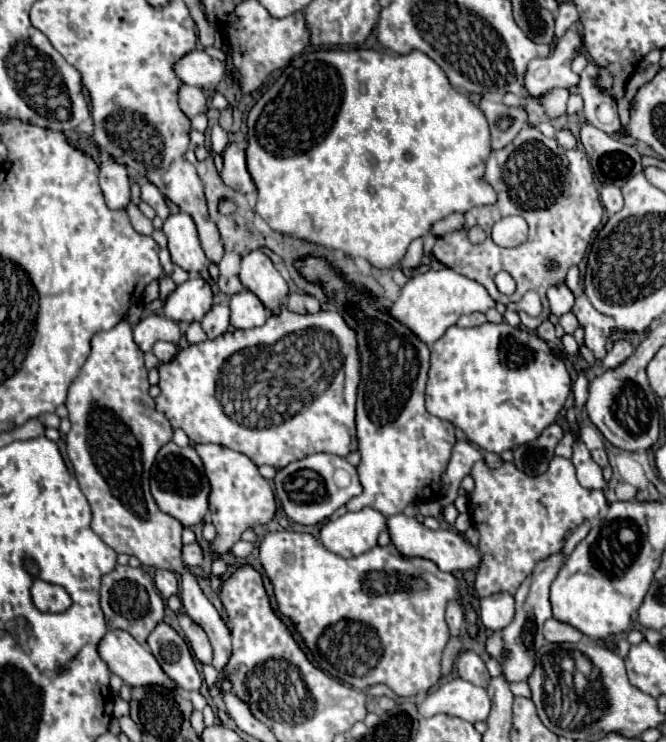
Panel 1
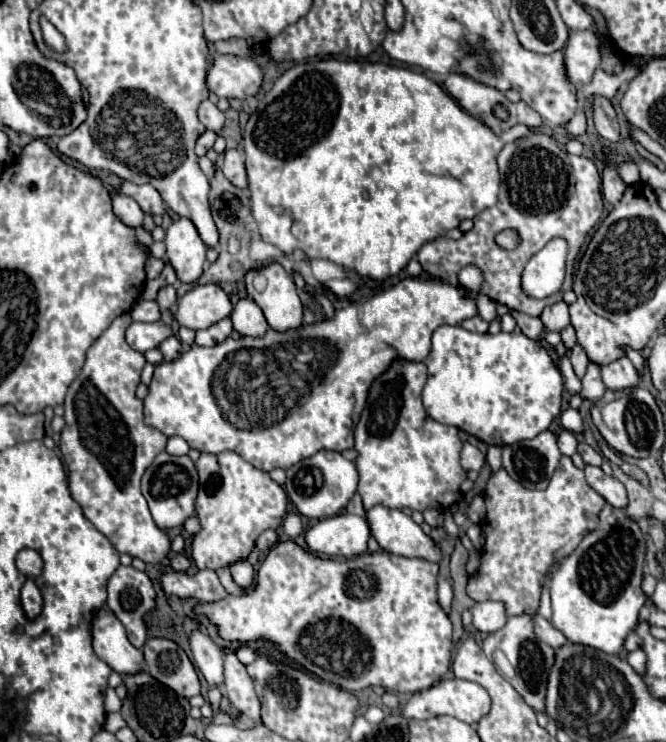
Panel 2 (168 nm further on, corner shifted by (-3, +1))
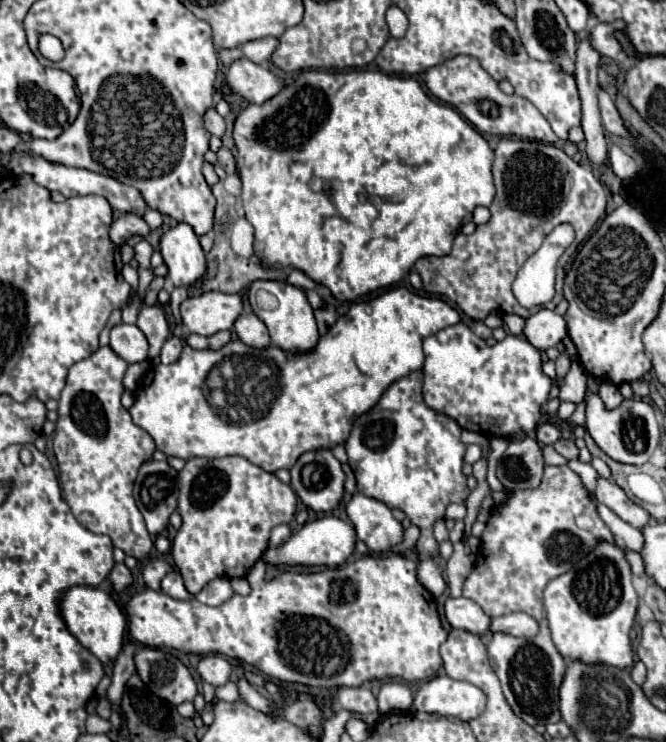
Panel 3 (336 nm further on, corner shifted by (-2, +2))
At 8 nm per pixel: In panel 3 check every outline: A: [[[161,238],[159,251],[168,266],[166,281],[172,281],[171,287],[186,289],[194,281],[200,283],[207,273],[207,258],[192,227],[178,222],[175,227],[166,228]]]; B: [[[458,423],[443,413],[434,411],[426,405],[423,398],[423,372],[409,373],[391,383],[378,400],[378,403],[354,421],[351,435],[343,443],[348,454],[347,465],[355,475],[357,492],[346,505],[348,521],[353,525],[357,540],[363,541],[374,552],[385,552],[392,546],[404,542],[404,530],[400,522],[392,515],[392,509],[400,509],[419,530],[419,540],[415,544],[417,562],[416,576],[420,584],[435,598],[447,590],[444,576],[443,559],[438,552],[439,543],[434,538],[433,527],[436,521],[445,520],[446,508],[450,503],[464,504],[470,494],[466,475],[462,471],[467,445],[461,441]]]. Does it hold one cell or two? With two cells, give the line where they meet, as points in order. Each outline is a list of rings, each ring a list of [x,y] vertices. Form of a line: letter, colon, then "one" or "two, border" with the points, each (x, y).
A: one
B: two, border (357, 492), (379, 500), (390, 510)

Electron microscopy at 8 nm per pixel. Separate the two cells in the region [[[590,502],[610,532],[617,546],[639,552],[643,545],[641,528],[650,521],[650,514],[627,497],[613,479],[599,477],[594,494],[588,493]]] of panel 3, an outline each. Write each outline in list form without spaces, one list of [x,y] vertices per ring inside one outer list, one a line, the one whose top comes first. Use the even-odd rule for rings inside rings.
[[[599,477],[597,480],[594,496],[599,503],[603,503],[618,515],[625,523],[629,523],[635,529],[641,530],[650,521],[650,514],[640,505],[627,497],[626,493],[616,485],[613,479]]]
[[[588,493],[590,502],[596,506],[596,512],[605,525],[607,525],[610,532],[612,532],[614,543],[617,546],[631,549],[631,551],[639,552],[643,545],[643,535],[641,530],[635,529],[629,523],[625,523],[622,519],[618,518],[618,515],[611,511],[609,507],[606,507],[603,503],[599,503],[597,498],[592,494]]]

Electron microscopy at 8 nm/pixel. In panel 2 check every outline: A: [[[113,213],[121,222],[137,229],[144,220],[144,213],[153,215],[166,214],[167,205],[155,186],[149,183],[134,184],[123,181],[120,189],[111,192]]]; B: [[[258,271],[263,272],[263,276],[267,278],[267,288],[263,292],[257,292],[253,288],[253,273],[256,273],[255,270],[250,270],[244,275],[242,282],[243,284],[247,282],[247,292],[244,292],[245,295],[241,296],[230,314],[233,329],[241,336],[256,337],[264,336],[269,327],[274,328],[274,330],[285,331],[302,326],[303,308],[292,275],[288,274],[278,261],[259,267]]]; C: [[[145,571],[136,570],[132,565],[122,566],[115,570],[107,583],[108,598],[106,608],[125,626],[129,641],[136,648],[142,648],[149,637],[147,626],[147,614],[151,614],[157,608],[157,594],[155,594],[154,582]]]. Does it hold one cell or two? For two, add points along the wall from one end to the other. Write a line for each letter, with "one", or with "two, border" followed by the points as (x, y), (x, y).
A: two, border (120, 189), (121, 192), (130, 195), (134, 199), (143, 213)
B: two, border (244, 295), (249, 296), (256, 303), (270, 326)
C: one

